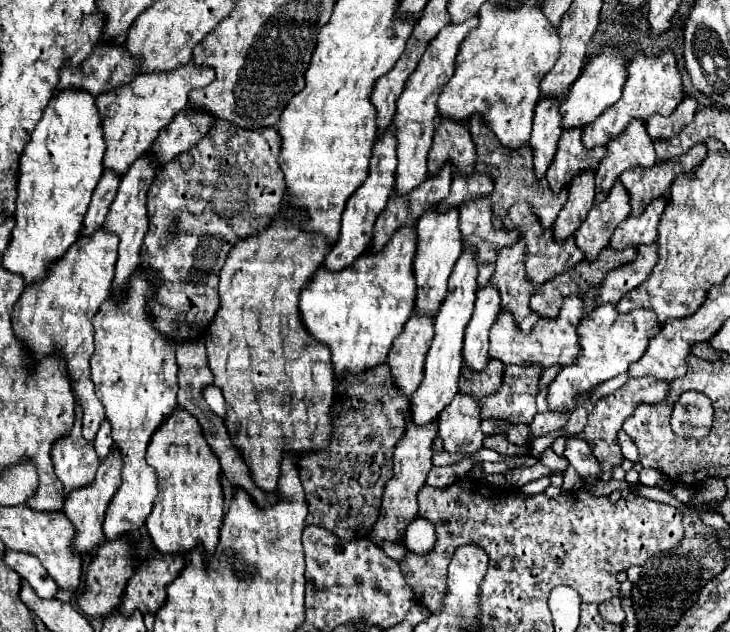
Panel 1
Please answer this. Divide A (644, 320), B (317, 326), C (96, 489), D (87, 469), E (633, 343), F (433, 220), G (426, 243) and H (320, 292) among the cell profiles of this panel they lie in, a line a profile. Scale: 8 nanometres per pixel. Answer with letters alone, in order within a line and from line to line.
A E
B H
C
D
F G

